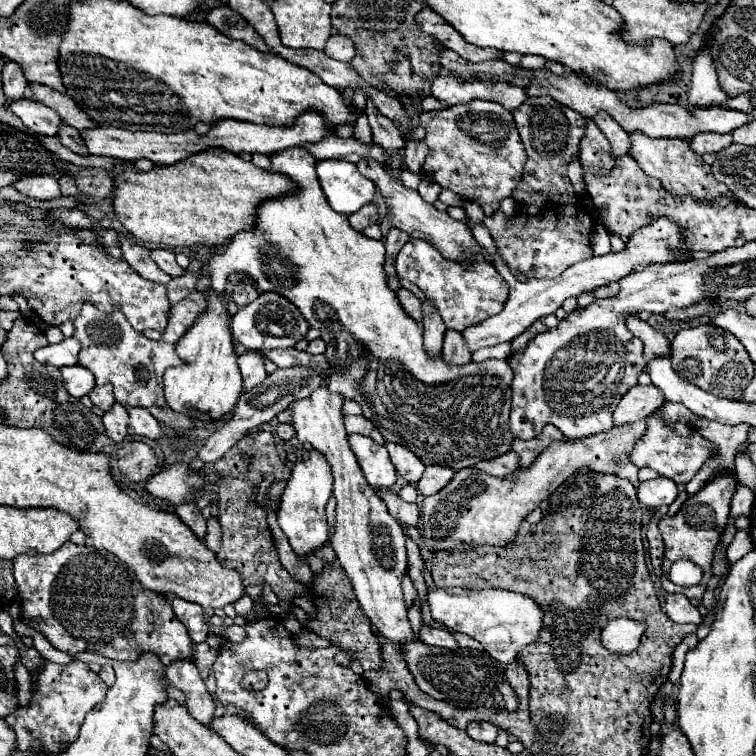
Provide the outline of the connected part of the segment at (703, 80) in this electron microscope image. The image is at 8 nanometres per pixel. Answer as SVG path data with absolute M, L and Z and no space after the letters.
M704 44L694 58L692 64L692 82L688 90L688 108L712 108L722 106L728 100L728 96L722 92L718 84L718 74L712 62L710 48Z

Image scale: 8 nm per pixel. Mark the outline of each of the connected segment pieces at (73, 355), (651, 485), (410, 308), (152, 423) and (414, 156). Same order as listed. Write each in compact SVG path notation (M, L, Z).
M66 338L60 344L50 344L46 348L40 348L34 352L34 358L42 364L52 364L56 368L62 366L76 366L78 364L78 352L80 342L76 338Z
M654 478L642 482L638 488L638 500L644 508L670 506L676 500L676 494L678 494L676 482L670 478Z
M404 288L398 290L398 298L400 298L402 308L404 308L416 322L422 322L422 302L420 302L410 290L404 290Z
M128 408L128 414L130 414L130 424L128 424L128 434L130 436L146 436L146 438L152 438L156 440L162 430L160 430L160 424L156 418L152 418L146 408Z
M422 140L408 142L406 148L404 148L404 164L406 164L406 168L410 172L414 172L414 174L420 174L426 154L428 154L428 148L424 148Z

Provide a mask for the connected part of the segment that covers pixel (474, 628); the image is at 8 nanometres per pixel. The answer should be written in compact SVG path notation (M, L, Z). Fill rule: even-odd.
M430 588L426 594L430 614L436 622L462 632L478 640L484 650L498 660L502 666L508 666L516 652L536 640L540 634L542 612L536 602L524 594L514 594L508 590L460 590L460 588Z

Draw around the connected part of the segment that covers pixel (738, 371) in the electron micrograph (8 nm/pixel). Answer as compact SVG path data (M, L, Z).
M704 324L696 328L686 328L676 334L672 340L672 368L674 372L698 388L712 392L720 398L740 400L742 390L754 378L754 364L746 352L746 348L732 336L728 330L718 328L714 324Z

